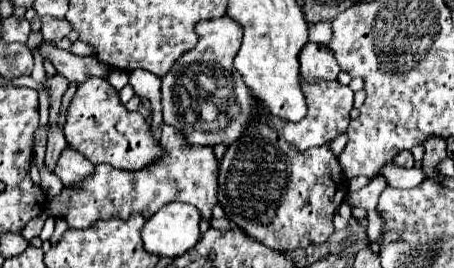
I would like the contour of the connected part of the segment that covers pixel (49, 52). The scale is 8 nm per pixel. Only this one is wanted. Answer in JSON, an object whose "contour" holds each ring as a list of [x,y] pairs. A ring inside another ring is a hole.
{"contour":[[[43,41],[37,49],[43,61],[51,61],[57,73],[61,73],[67,81],[73,81],[73,83],[83,83],[89,77],[107,77],[107,73],[111,71],[109,65],[101,63],[95,55],[79,57],[79,55],[73,55],[71,51],[57,49],[47,41]]]}

